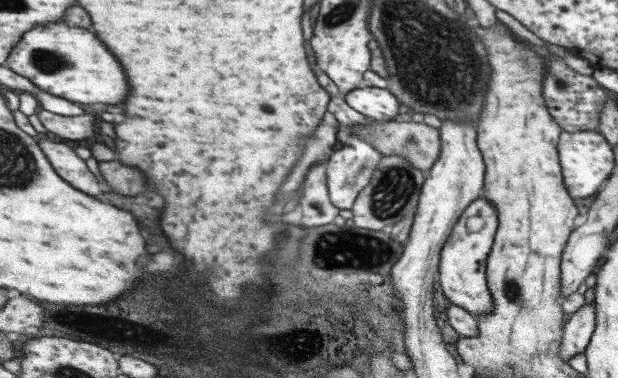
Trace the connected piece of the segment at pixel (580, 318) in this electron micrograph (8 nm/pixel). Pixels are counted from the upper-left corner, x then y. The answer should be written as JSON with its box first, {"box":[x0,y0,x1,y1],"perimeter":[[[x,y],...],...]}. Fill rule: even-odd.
{"box":[559,304,596,360],"perimeter":[[[584,304],[573,312],[565,324],[559,355],[568,360],[574,354],[580,354],[586,348],[594,330],[596,315],[594,304]]]}

